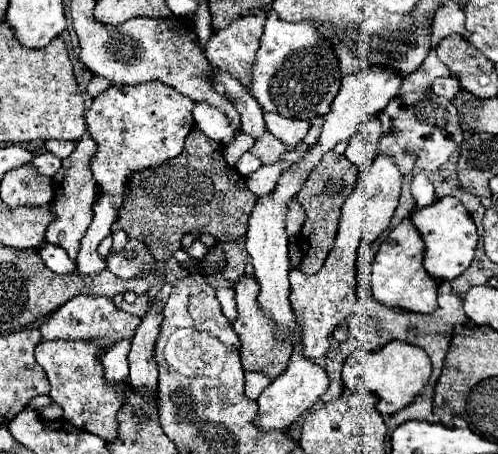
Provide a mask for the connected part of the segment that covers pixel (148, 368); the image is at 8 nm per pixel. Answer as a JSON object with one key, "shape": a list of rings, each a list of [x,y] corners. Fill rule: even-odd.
{"shape":[[[154,307],[138,325],[132,339],[132,349],[128,355],[130,363],[130,385],[142,393],[142,397],[156,395],[158,387],[158,365],[154,361],[154,343],[160,333],[162,309]]]}

